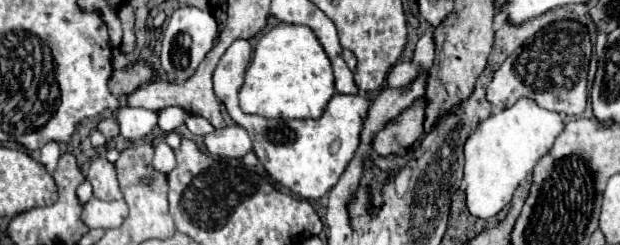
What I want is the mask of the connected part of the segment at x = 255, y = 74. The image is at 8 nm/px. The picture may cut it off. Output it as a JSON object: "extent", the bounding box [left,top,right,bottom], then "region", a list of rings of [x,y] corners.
{"extent":[239,24,335,118],"region":[[[279,24],[265,32],[255,46],[253,60],[247,68],[245,82],[239,92],[243,112],[265,118],[319,118],[335,94],[335,78],[331,60],[309,26]]]}

